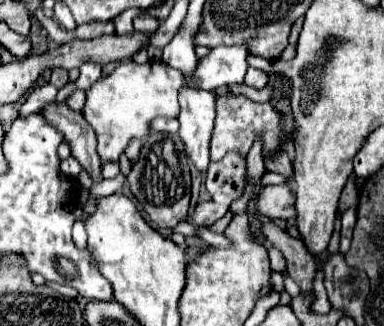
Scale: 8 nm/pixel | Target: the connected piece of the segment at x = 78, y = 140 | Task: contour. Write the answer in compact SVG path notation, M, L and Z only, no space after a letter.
M47 105L41 111L49 121L53 121L61 133L65 133L65 141L71 145L71 155L83 165L83 169L91 175L95 183L103 181L101 175L101 159L97 153L97 139L91 125L81 117L81 113L71 111L67 105Z

